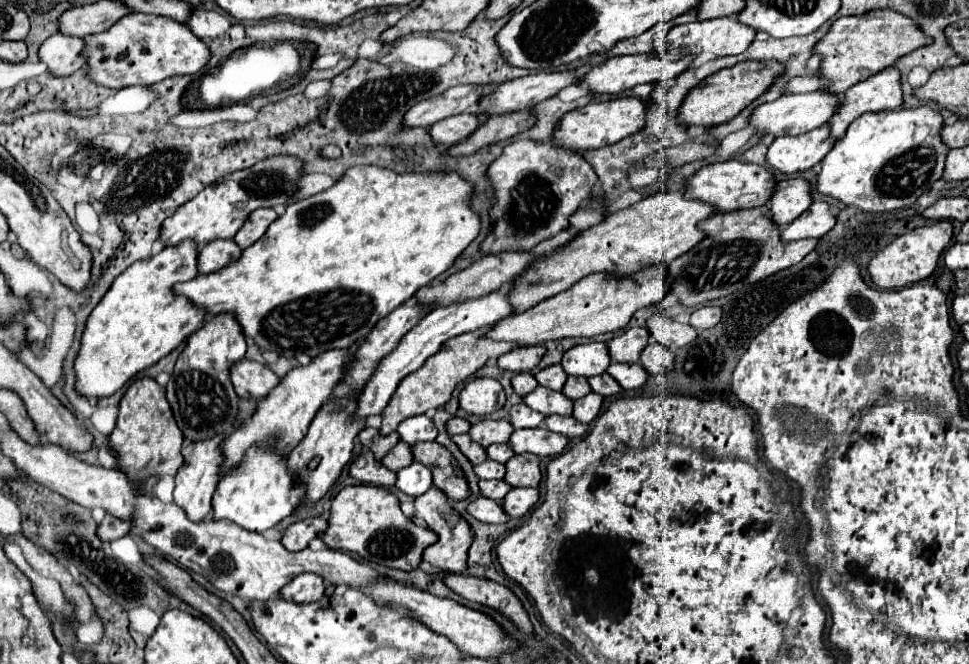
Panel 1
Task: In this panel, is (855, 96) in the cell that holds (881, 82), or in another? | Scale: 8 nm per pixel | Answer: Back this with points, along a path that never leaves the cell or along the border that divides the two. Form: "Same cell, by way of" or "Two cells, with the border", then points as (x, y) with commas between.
Same cell, by way of (856, 95)

